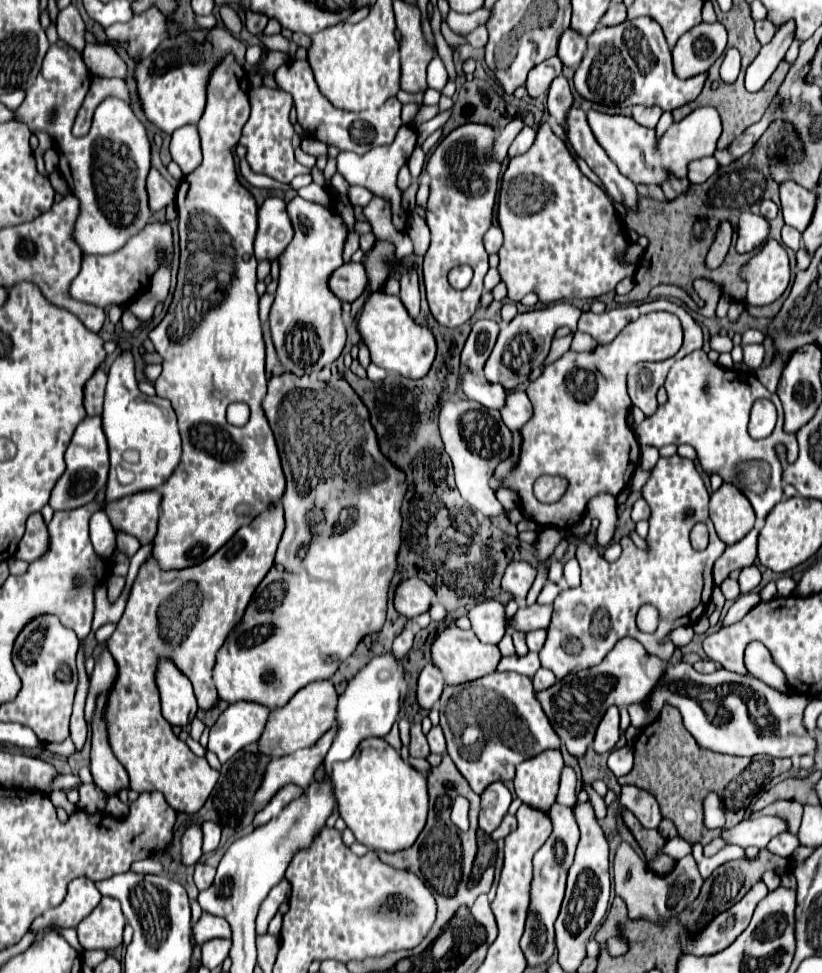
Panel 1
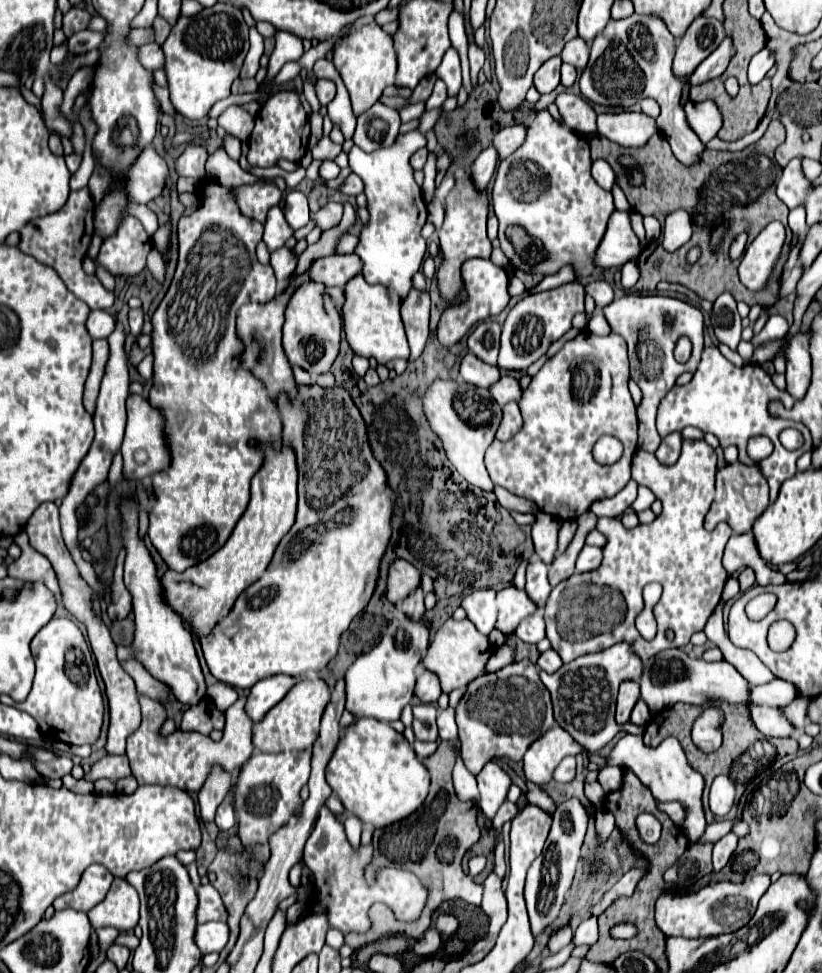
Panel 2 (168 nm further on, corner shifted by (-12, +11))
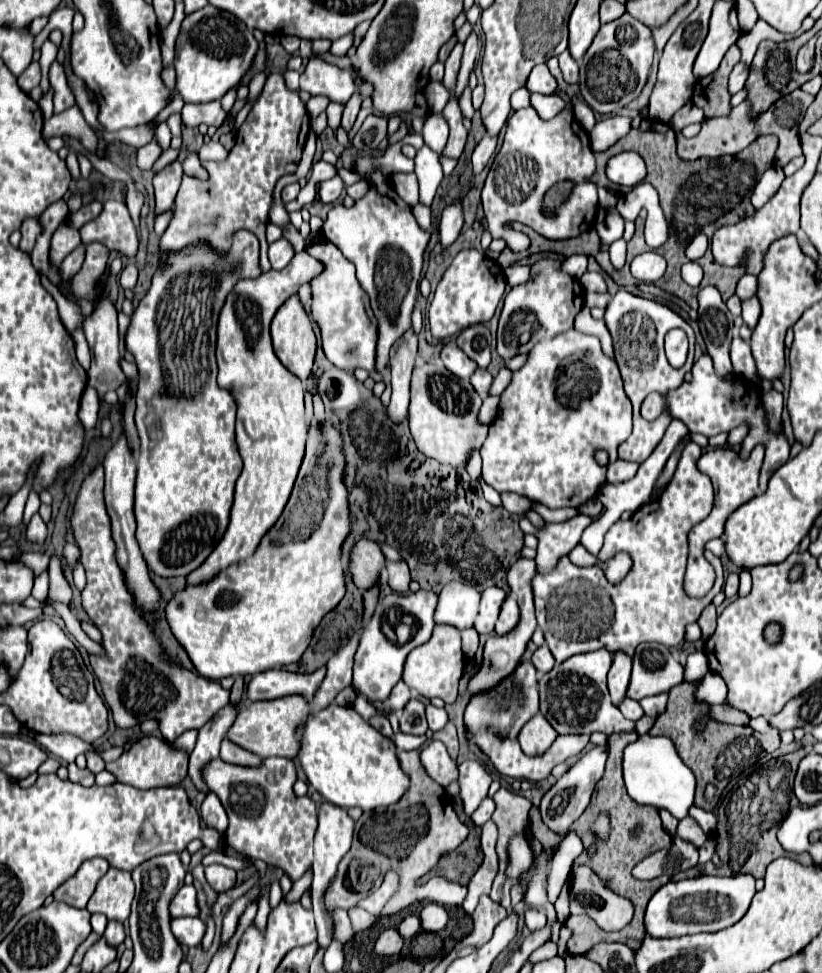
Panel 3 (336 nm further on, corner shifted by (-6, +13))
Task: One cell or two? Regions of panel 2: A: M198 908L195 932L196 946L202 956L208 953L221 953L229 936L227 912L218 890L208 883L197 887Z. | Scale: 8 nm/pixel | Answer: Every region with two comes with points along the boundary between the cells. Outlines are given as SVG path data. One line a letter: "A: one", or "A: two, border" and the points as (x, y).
A: two, border (224, 922), (222, 920), (212, 920), (197, 924)

